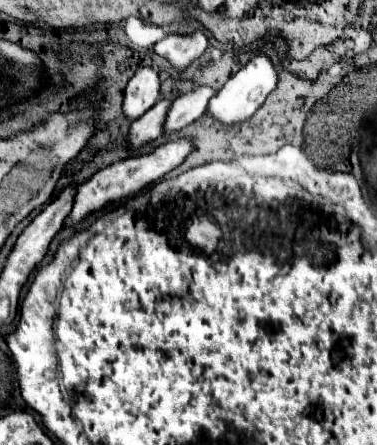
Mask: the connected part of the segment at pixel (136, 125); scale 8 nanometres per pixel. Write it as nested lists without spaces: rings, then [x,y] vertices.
[[[161,97],[145,115],[141,115],[131,123],[131,131],[129,131],[131,147],[141,147],[147,141],[153,141],[163,135],[163,123],[169,107],[171,107],[171,99]]]

